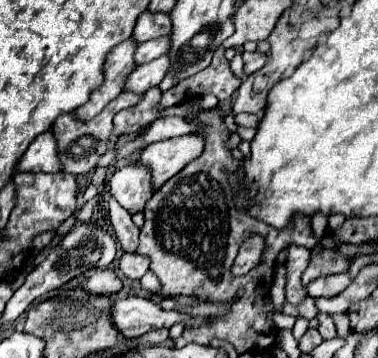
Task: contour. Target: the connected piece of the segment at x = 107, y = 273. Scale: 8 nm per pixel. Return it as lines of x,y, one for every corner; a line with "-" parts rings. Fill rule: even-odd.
103,268
103,270
95,270
95,274
83,284
83,288
91,292
101,292
101,294
115,294
115,290
119,292
123,284
119,276
115,276
115,270

